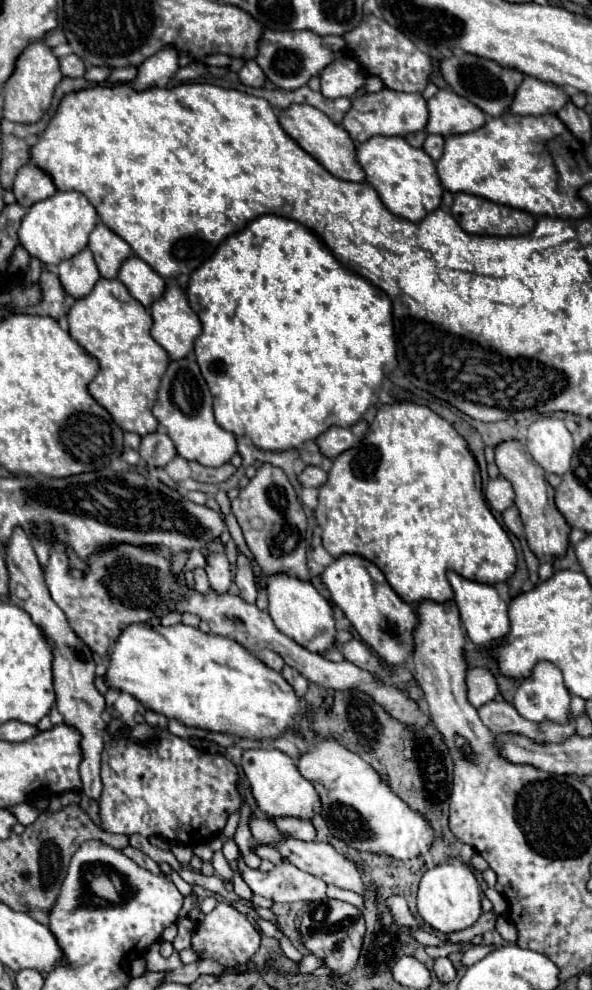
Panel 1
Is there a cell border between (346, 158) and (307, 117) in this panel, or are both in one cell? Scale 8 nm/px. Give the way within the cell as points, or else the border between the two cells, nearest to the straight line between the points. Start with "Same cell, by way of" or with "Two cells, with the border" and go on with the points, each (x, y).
Same cell, by way of (332, 153), (319, 124)

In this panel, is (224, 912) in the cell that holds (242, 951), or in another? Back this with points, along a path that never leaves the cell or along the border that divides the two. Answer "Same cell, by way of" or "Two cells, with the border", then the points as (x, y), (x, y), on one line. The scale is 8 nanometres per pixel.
Same cell, by way of (239, 953)

